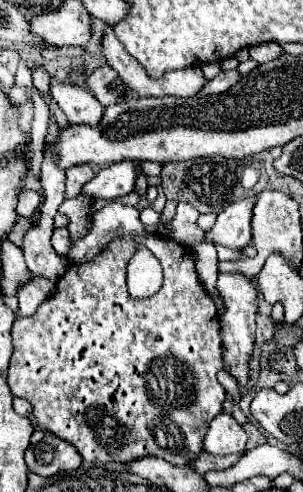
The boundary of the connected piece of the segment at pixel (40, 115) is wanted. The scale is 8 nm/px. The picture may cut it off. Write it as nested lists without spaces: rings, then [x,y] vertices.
[[[34,86],[32,89],[32,97],[34,101],[34,118],[30,134],[30,149],[32,151],[30,170],[37,177],[40,177],[40,167],[44,158],[44,140],[49,122],[49,110],[41,98],[39,91]]]

